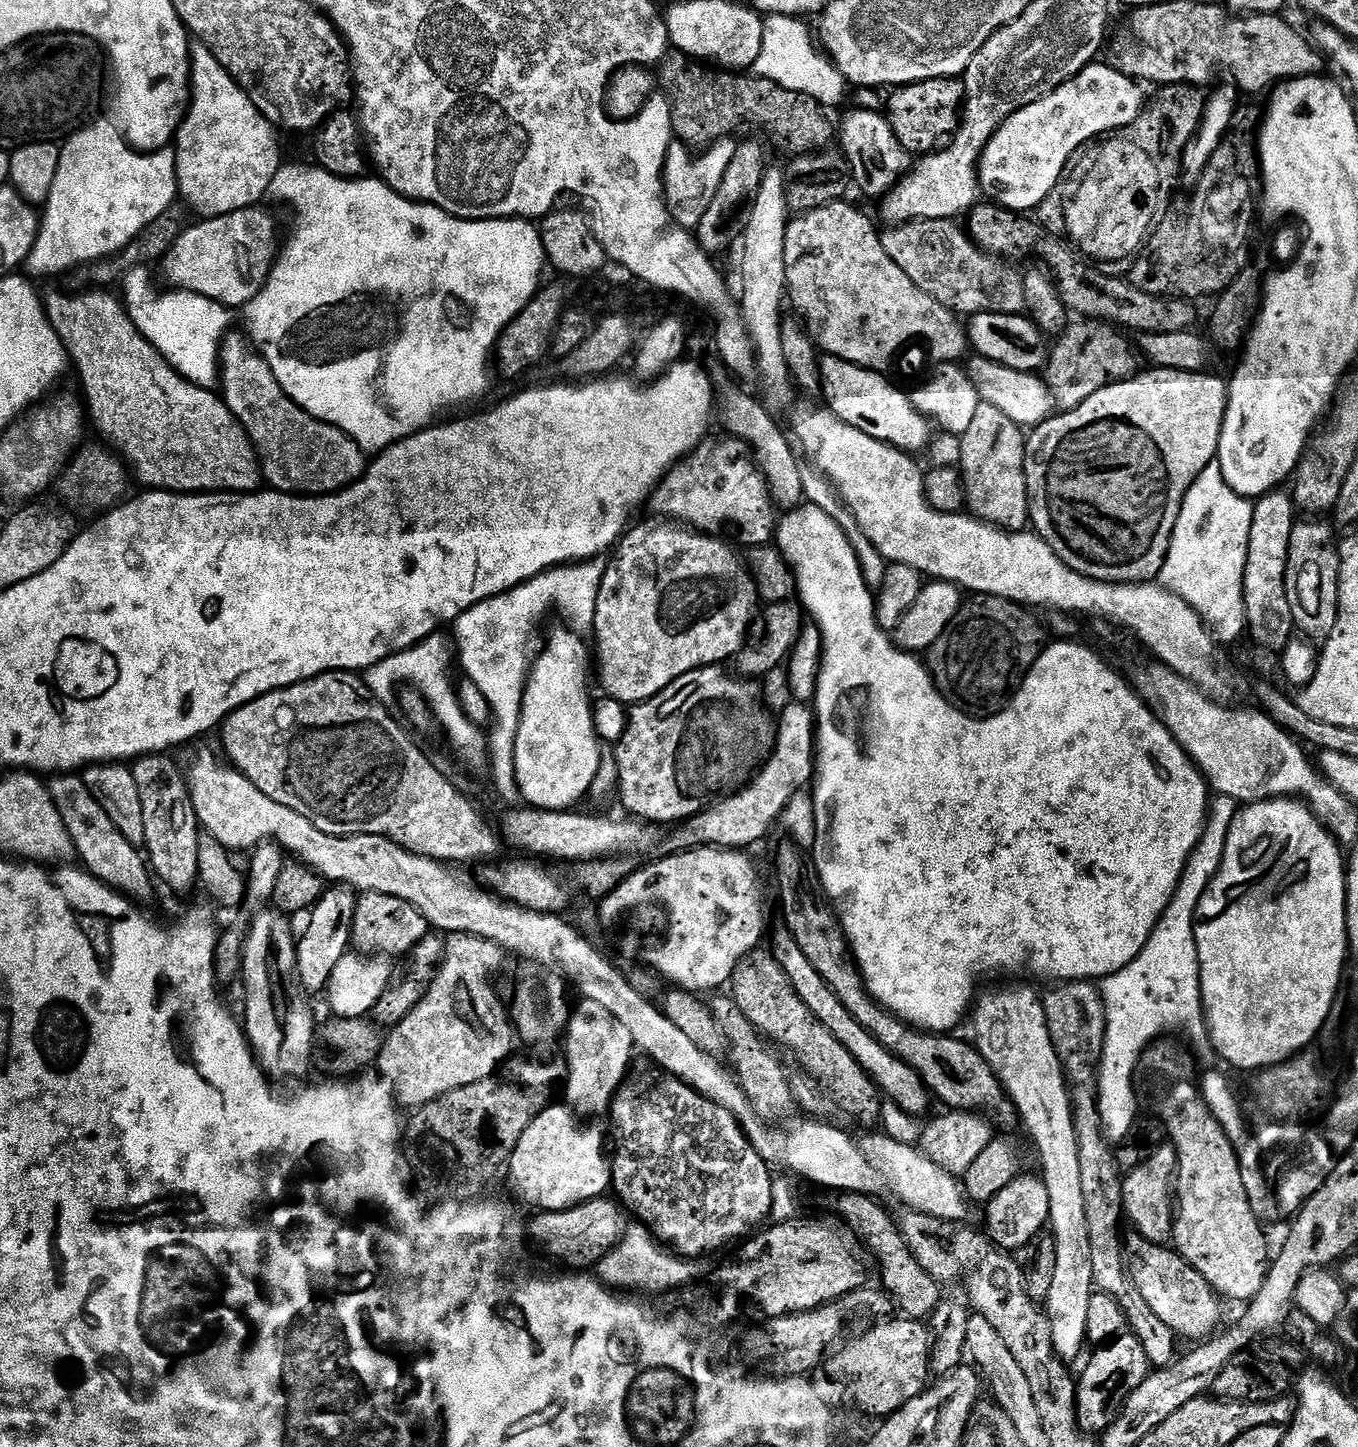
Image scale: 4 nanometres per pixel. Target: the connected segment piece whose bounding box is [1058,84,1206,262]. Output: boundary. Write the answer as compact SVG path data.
M1170 84L1157 92L1160 93L1145 103L1134 122L1095 136L1074 150L1060 175L1058 190L1062 194L1062 222L1068 231L1067 239L1089 261L1135 257L1154 225L1169 211L1170 205L1158 200L1162 186L1158 186L1158 172L1140 132L1144 130L1142 126L1164 126L1168 122L1170 128L1180 130L1180 136L1176 138L1188 144L1198 131L1204 114L1206 92L1195 84Z

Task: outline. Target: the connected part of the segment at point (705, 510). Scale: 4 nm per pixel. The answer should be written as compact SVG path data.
M731 434L725 437L725 440L709 439L697 444L683 460L676 463L652 491L650 505L660 515L657 517L679 522L697 532L720 534L724 527L736 528L745 546L771 545L776 535L778 505L772 499L772 491L749 444Z

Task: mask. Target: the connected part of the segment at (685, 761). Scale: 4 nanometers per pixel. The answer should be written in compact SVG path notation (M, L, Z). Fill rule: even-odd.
M709 666L707 668L695 668L693 672L682 674L666 690L662 690L654 698L644 700L641 704L635 705L627 713L627 724L619 743L615 745L614 755L616 758L616 769L620 782L618 785L618 800L624 803L624 808L629 817L639 821L649 822L657 826L665 826L674 820L691 821L693 816L704 811L709 804L721 799L725 794L731 794L744 787L753 776L756 775L761 763L768 759L773 748L776 747L777 721L773 713L769 712L767 704L764 703L764 693L761 685L756 682L749 682L744 678L737 678L731 671L723 672L723 667Z

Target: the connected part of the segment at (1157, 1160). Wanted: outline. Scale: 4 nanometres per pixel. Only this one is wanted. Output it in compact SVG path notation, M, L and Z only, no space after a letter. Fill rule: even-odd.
M1164 1142L1164 1145L1162 1144L1153 1147L1145 1155L1143 1162L1123 1177L1121 1202L1127 1223L1132 1223L1136 1227L1133 1229L1139 1235L1155 1244L1167 1245L1172 1238L1172 1222L1174 1219L1176 1152L1172 1149L1171 1143Z

